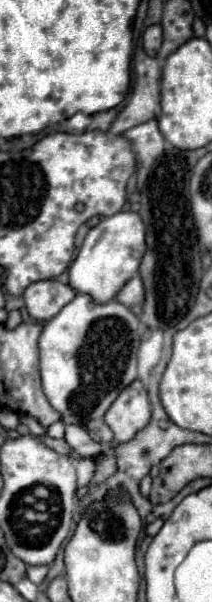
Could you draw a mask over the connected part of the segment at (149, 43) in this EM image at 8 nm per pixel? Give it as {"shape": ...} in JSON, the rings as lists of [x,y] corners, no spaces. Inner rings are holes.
{"shape":[[[159,25],[147,27],[147,31],[145,31],[145,35],[143,35],[143,47],[145,47],[145,53],[147,53],[149,57],[157,57],[157,51],[161,49],[161,43],[163,43],[161,27],[159,27]]]}

